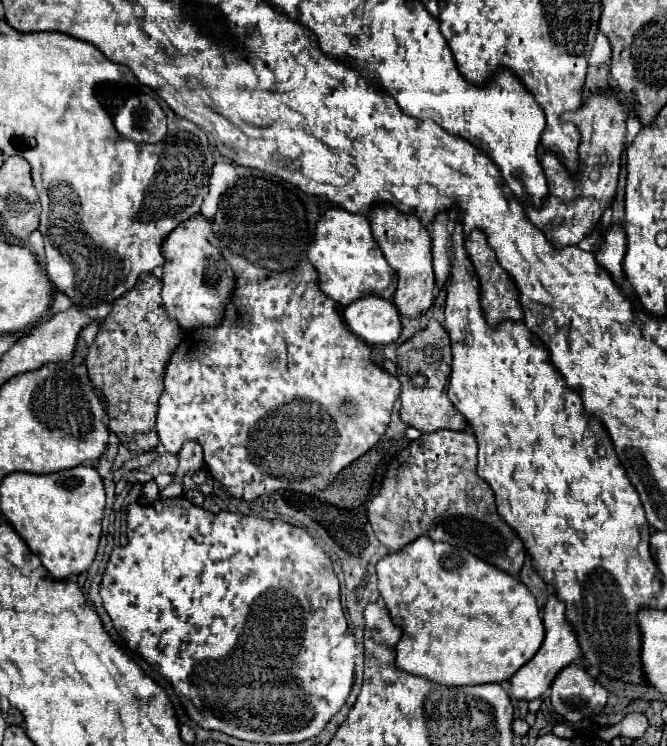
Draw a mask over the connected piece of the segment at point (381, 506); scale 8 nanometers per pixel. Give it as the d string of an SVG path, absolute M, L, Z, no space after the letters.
M438 429L432 433L422 433L416 441L410 441L388 465L380 491L368 503L368 521L378 541L386 545L390 551L400 551L416 537L428 535L434 541L448 541L450 545L468 549L476 557L492 563L494 567L506 571L512 577L518 575L526 557L524 545L516 533L510 535L510 527L496 513L492 489L488 489L486 481L476 475L476 455L476 437L464 431Z

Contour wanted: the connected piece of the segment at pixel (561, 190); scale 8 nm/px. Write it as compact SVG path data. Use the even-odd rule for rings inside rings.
M598 91L598 93L592 93L580 109L568 111L564 117L572 121L580 131L578 173L572 175L568 169L564 169L564 165L552 151L546 151L540 157L540 165L546 173L550 195L540 209L534 209L534 207L526 209L528 219L546 235L548 241L554 243L556 249L578 245L586 235L594 231L602 213L610 207L616 195L622 153L626 149L628 109L620 105L614 93Z

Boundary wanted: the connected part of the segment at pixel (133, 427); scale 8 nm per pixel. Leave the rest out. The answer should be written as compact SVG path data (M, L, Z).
M152 273L140 275L136 285L114 301L112 311L100 323L100 331L86 355L90 381L102 391L106 401L108 427L126 449L140 453L154 451L160 441L154 427L164 369L180 343L180 325L164 313L160 289L162 281Z

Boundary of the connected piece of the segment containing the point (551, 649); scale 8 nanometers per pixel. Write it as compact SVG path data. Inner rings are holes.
M554 595L548 597L546 609L544 609L544 627L546 627L546 639L544 639L542 647L538 649L536 657L532 657L532 661L528 661L528 665L524 665L524 669L516 671L514 677L510 679L510 691L508 691L510 699L516 699L516 701L538 699L550 687L550 683L554 681L554 677L558 675L560 669L570 665L574 659L582 657L576 635L574 635L572 627L568 625L568 621L564 619L564 605Z

